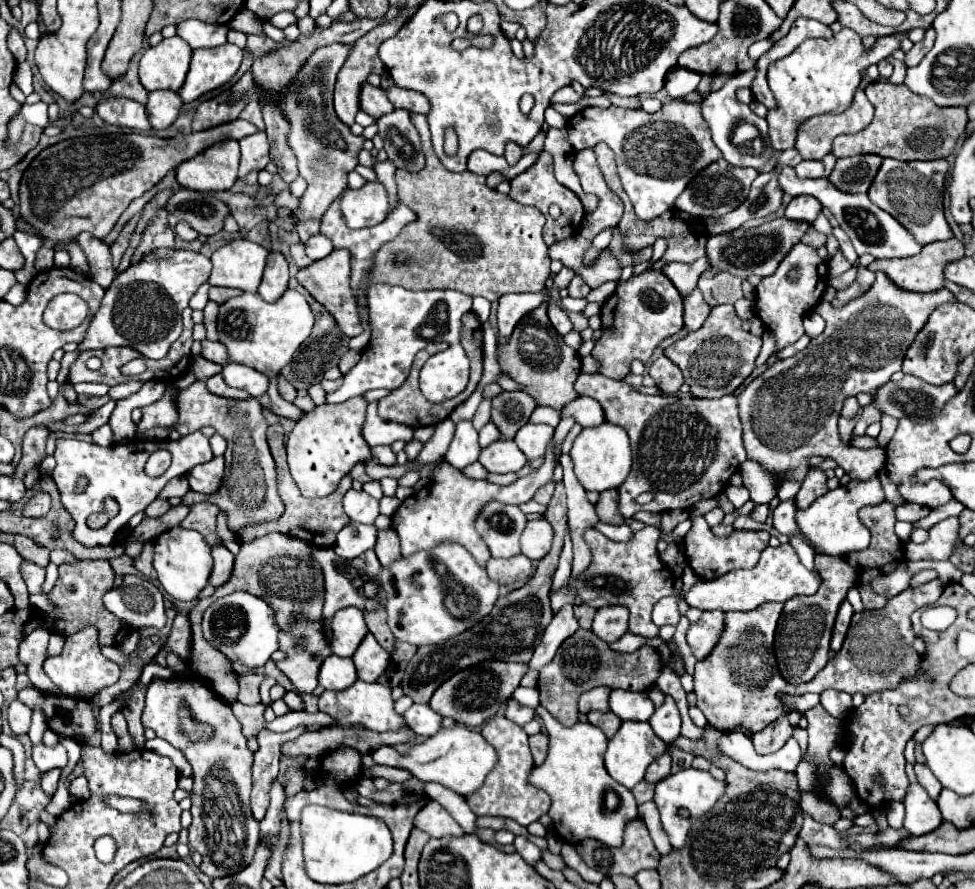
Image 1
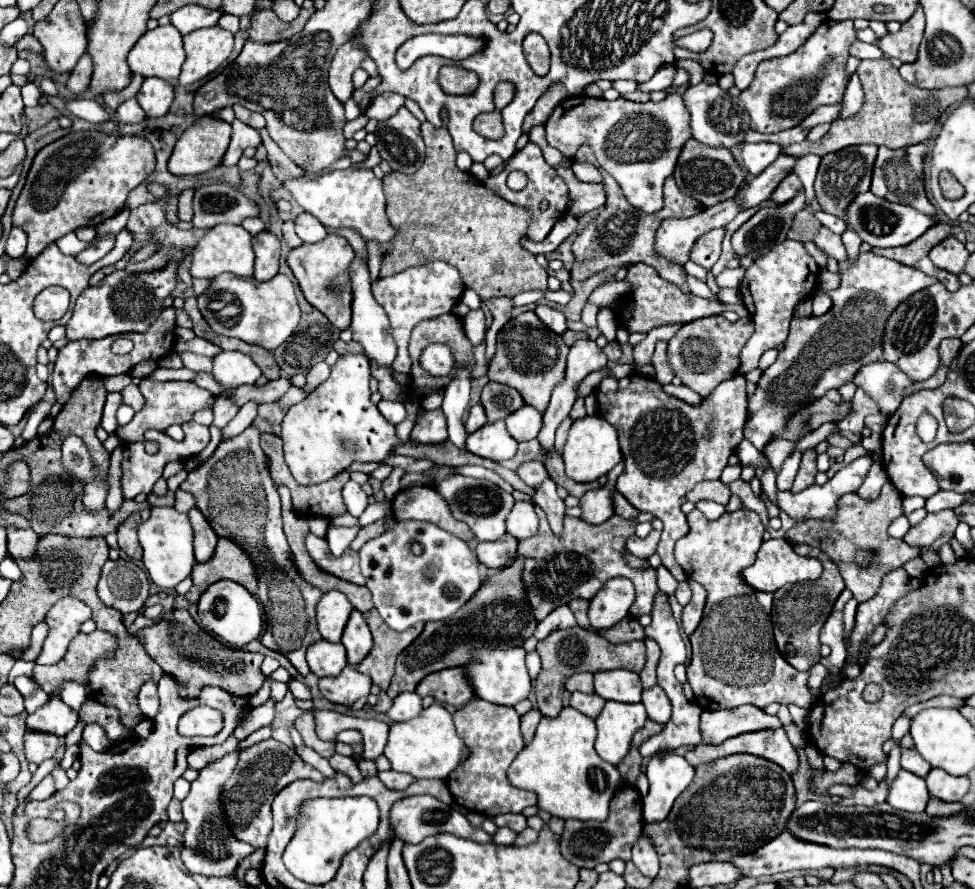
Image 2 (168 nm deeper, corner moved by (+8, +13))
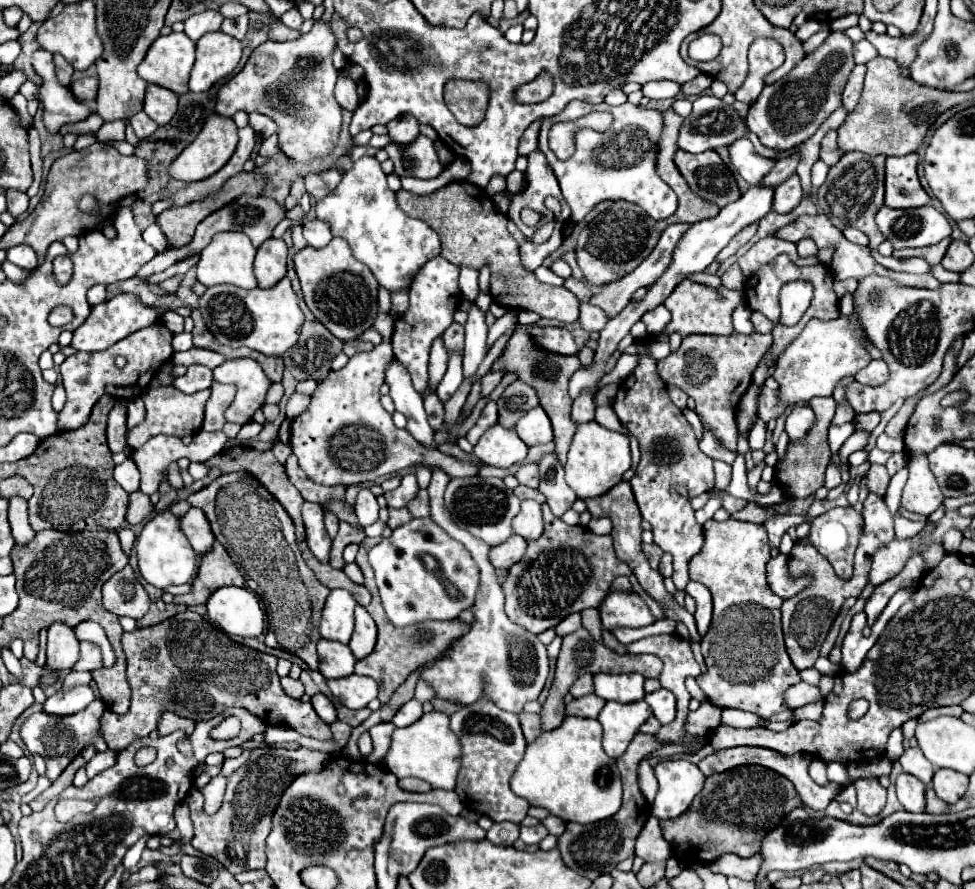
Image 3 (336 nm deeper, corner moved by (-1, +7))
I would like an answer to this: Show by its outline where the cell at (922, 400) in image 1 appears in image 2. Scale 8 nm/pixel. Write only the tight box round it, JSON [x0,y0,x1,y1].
[852,360,914,416]

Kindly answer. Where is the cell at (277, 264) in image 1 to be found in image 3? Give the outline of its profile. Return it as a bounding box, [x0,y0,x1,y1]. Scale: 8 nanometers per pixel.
[255,238,287,288]

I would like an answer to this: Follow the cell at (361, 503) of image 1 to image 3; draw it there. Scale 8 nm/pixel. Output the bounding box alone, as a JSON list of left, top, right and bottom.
[355,488,379,528]

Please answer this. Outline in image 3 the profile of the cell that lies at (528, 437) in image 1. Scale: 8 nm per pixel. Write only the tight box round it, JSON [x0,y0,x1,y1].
[515,406,553,446]

